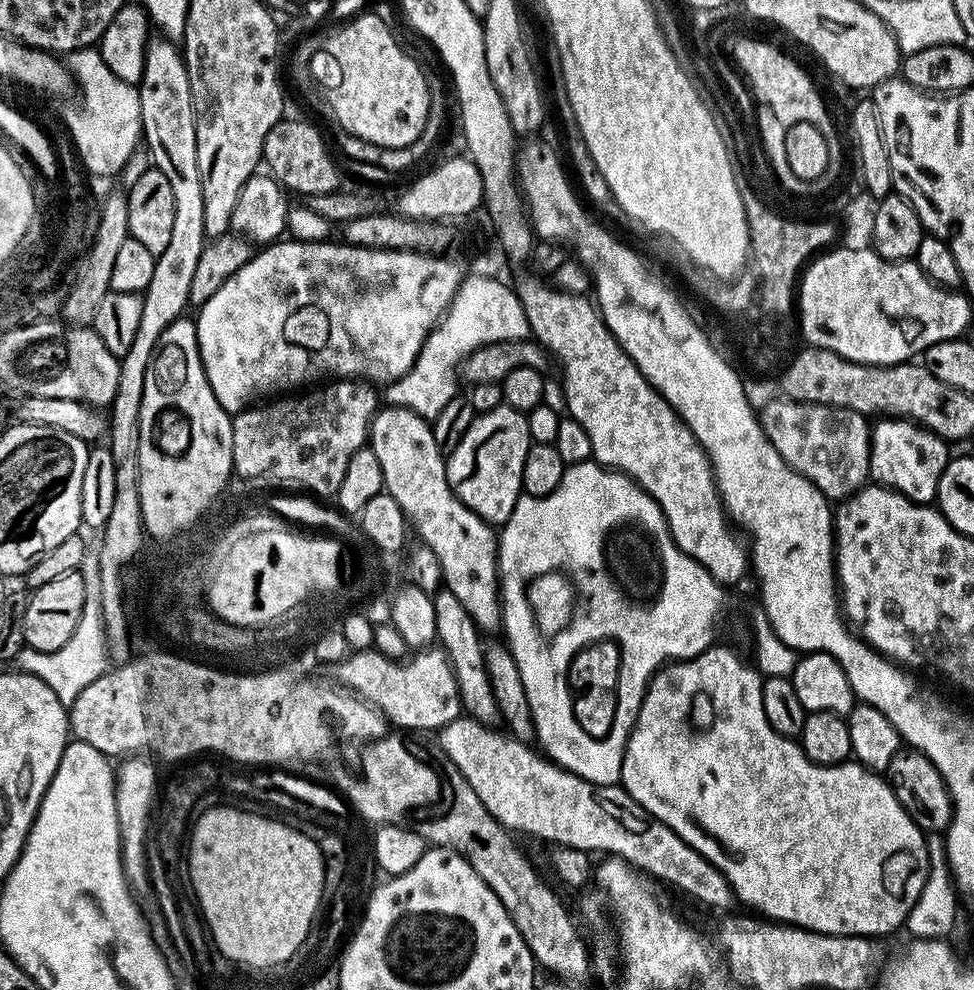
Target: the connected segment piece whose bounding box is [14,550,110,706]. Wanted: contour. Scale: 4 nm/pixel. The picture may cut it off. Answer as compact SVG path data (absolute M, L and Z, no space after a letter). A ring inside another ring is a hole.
M85 551L84 560L80 563L78 571L84 575L84 613L74 634L70 634L70 642L66 642L66 646L53 652L39 652L26 646L16 655L14 661L19 671L42 678L42 682L46 682L46 686L50 686L50 690L58 694L58 698L65 706L72 704L74 698L78 698L78 694L82 694L82 690L86 690L86 686L94 682L94 678L98 678L110 668L110 645L104 634L104 615L100 605L99 551Z

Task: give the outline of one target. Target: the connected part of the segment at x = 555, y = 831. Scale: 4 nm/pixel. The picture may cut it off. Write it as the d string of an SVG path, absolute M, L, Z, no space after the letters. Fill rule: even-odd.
M461 718L450 722L445 728L439 729L438 736L440 736L440 740L438 739L438 744L439 747L444 749L445 754L450 758L450 762L454 762L454 766L458 766L458 770L466 778L466 782L470 782L470 786L474 786L474 794L478 794L478 798L482 798L486 810L490 810L490 814L498 823L504 825L505 828L511 830L513 833L521 834L520 832L525 832L528 836L537 836L540 840L549 840L552 846L580 848L583 852L589 854L604 852L600 854L618 856L627 864L632 865L633 868L640 869L641 872L647 874L649 877L655 878L660 882L665 880L666 883L673 884L678 891L685 892L688 896L693 896L698 903L705 904L708 908L728 908L724 910L732 910L735 909L732 907L737 907L738 901L734 890L730 886L730 882L722 874L722 870L718 870L718 866L714 866L706 858L702 858L702 854L698 854L698 850L694 850L689 844L682 842L682 838L678 838L678 834L674 834L674 830L670 830L670 826L666 826L660 820L655 820L623 787L614 784L595 784L589 780L584 780L580 776L575 776L567 768L562 768L559 764L553 762L547 755L541 754L539 751L536 753L534 750L535 747L524 744L520 740L515 740L507 731L499 730L500 732L495 732L496 730L495 727L480 724L476 719Z

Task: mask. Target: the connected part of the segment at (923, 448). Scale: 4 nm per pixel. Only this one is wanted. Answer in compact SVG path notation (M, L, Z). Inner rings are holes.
M880 418L871 425L871 430L869 477L877 485L902 493L915 504L931 505L936 499L938 478L942 478L942 470L950 459L949 445L940 436L910 420Z

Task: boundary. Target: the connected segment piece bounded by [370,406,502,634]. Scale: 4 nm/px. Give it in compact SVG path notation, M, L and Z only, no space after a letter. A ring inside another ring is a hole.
M384 406L372 419L370 429L370 446L378 462L382 462L382 478L384 491L398 502L404 512L405 521L416 527L419 543L430 546L434 554L438 554L438 562L442 562L442 574L446 588L458 598L466 613L476 624L481 633L499 629L502 624L502 605L500 603L500 573L498 571L498 532L493 525L485 522L474 510L470 510L454 494L448 481L448 465L445 453L438 450L438 442L434 442L431 423L423 420L405 408Z

